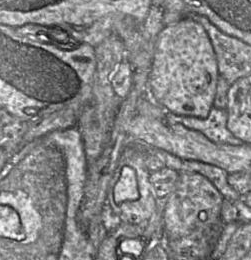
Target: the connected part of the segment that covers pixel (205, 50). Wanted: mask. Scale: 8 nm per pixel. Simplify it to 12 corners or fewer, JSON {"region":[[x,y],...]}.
{"region":[[190,17],[159,32],[148,95],[205,119],[219,72]]}

